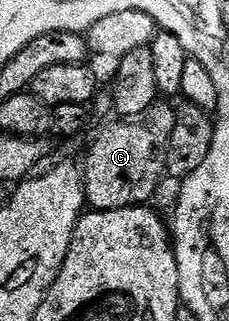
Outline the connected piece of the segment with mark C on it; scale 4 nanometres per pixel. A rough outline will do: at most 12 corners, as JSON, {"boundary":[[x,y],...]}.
{"boundary":[[175,107],[103,127],[81,163],[96,211],[150,204]]}

